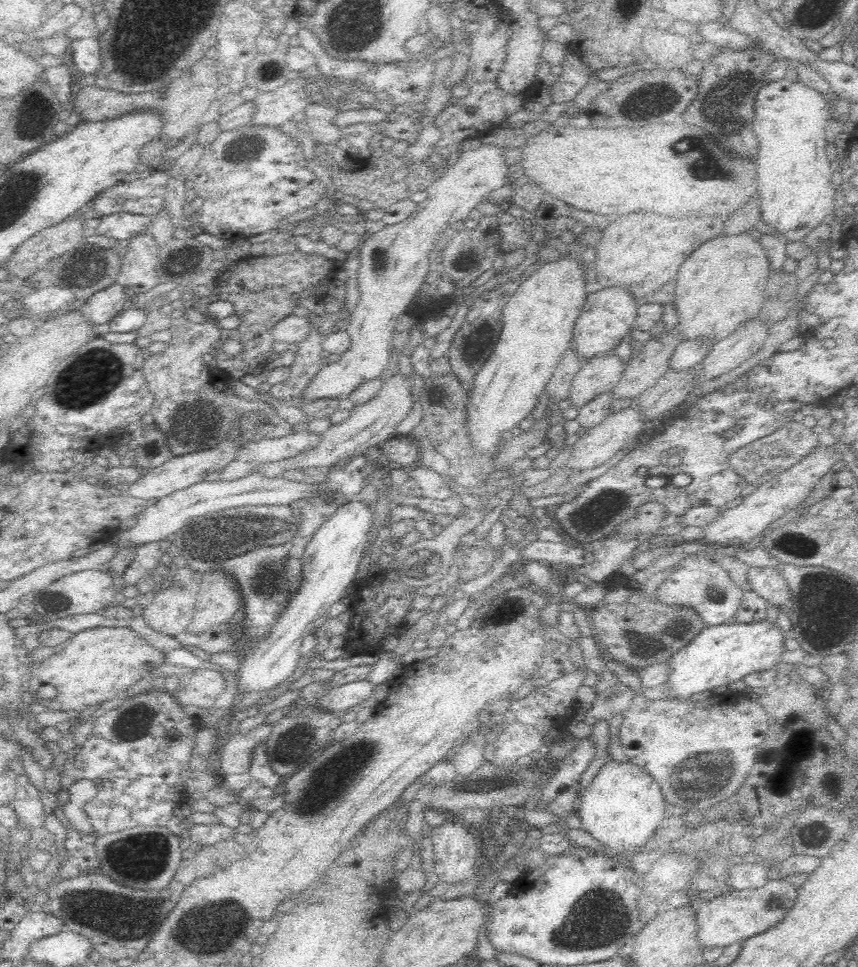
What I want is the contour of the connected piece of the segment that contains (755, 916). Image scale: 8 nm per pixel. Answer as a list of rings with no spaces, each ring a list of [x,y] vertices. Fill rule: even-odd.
[[[781,876],[776,880],[769,879],[762,888],[729,891],[732,894],[706,902],[702,908],[696,910],[698,944],[702,948],[726,948],[772,928],[796,903],[798,885],[794,879]]]

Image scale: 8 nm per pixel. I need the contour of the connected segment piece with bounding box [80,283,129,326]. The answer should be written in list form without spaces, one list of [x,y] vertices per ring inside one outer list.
[[[117,283],[110,286],[110,290],[98,292],[88,300],[86,306],[80,309],[83,316],[92,326],[108,324],[116,315],[120,314],[129,304],[124,288]]]

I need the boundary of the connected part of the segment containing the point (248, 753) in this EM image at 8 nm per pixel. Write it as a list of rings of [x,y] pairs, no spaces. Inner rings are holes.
[[[263,722],[246,733],[232,733],[224,744],[220,744],[220,777],[248,774],[252,766],[253,750],[265,744],[278,722]]]

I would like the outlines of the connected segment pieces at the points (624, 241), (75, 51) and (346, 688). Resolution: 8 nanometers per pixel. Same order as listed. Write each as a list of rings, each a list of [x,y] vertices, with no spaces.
[[[628,214],[608,224],[596,244],[594,272],[602,288],[624,286],[642,304],[668,304],[674,300],[676,274],[680,264],[704,242],[722,234],[722,218],[662,218],[656,214]]]
[[[98,37],[70,42],[72,52],[68,62],[77,77],[78,74],[86,74],[90,78],[101,67],[100,42],[96,38]]]
[[[367,680],[360,682],[350,682],[340,688],[330,690],[324,696],[320,696],[318,701],[314,702],[313,708],[318,708],[321,712],[334,713],[342,716],[348,710],[356,705],[360,705],[372,694],[374,687]]]

